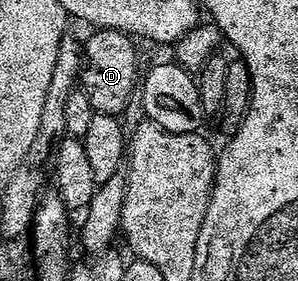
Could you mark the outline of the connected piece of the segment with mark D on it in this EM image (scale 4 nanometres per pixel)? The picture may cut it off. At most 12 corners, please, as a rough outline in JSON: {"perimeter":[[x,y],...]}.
{"perimeter":[[108,28],[85,40],[82,91],[122,117],[141,88],[139,52]]}

